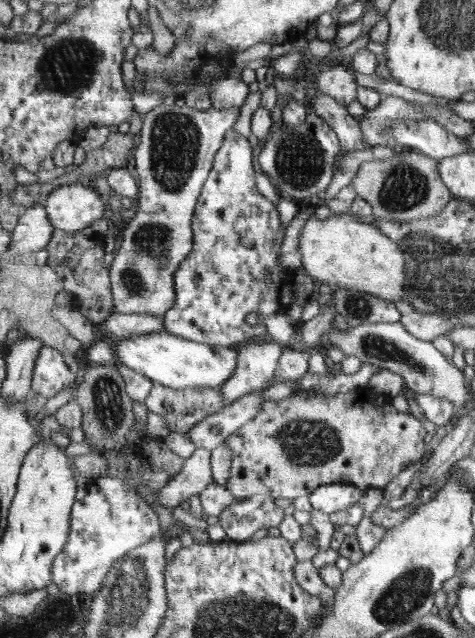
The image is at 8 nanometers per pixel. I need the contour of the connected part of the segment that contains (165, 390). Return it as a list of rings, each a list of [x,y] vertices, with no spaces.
[[[155,383],[149,397],[145,399],[145,403],[151,412],[165,420],[166,426],[171,430],[173,436],[183,436],[183,434],[188,434],[197,423],[223,409],[223,387],[177,390]]]

